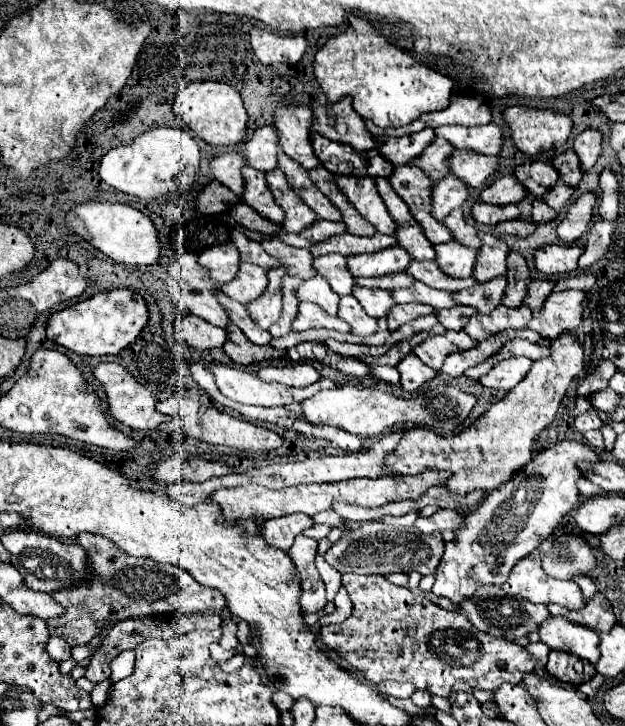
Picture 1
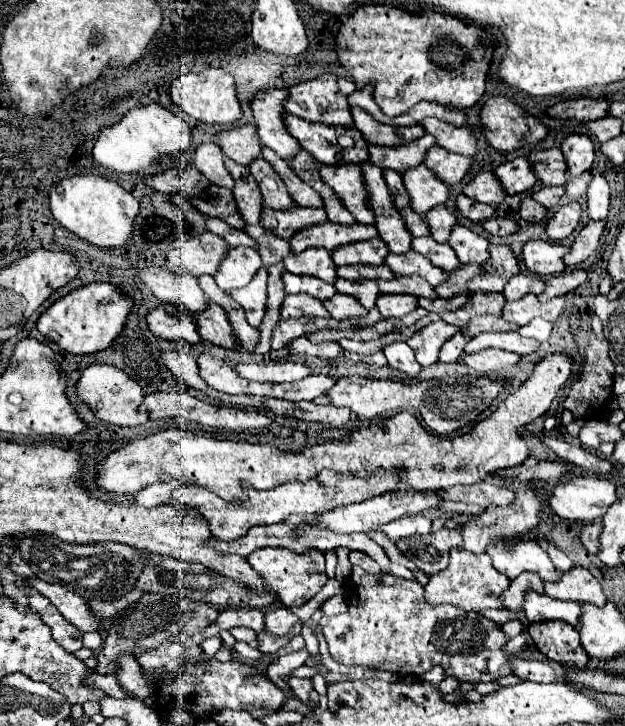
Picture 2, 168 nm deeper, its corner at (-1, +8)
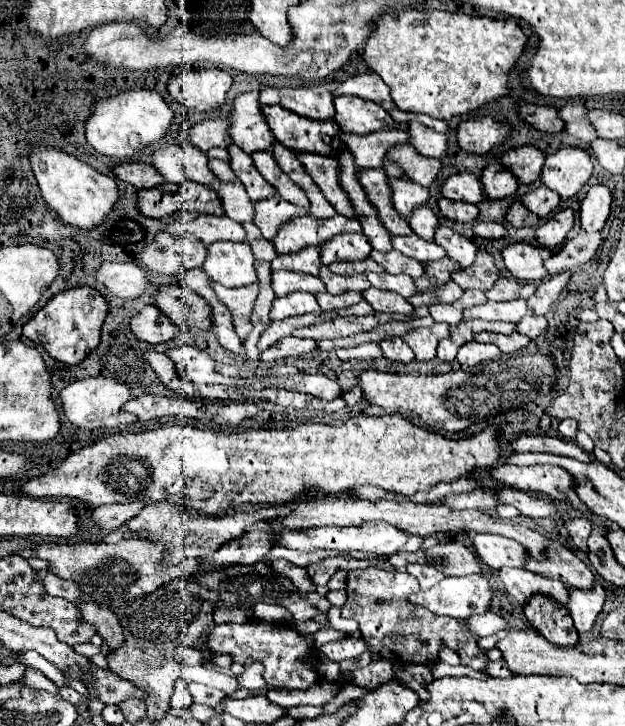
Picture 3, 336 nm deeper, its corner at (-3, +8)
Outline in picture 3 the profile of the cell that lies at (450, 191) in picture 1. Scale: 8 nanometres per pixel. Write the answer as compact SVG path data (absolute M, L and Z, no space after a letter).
M384 163L388 181L392 185L392 205L394 209L402 215L402 217L410 217L410 213L420 207L426 205L430 199L430 191L422 185L418 185L416 181L408 179L402 171L402 167L398 167L398 163Z

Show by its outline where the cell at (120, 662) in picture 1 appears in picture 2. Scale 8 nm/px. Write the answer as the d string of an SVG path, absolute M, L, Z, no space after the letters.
M122 655L120 657L120 671L118 671L118 679L122 683L122 687L130 693L134 693L138 699L146 699L152 695L152 691L148 689L146 681L142 679L140 673L140 665L136 663L134 655Z

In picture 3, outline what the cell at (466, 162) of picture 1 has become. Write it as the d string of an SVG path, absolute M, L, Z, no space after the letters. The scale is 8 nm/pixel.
M398 145L398 147L390 149L388 157L394 163L398 163L410 179L414 179L416 183L420 183L424 187L430 187L444 167L442 159L420 155L412 145Z

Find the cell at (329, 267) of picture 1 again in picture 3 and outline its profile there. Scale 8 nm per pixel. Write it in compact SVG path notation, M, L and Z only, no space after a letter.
M306 247L298 253L290 255L278 255L272 261L272 269L288 269L288 271L302 271L308 275L318 275L322 267L320 261L320 247Z

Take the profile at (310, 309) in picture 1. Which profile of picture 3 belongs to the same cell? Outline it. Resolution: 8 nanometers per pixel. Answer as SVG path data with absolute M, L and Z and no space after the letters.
M290 293L284 297L274 299L270 317L272 319L286 319L292 315L304 315L304 313L318 313L320 307L316 303L316 297L310 293Z

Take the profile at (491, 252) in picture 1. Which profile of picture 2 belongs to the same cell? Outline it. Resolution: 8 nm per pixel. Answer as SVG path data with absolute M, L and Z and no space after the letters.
M456 225L452 227L452 235L448 237L448 245L456 251L460 263L486 263L488 261L488 241L482 235L476 235L468 227Z

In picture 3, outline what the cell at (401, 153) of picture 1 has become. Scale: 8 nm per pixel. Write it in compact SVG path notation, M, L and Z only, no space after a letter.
M336 97L336 117L334 121L342 127L344 133L356 133L366 135L382 129L404 129L408 131L406 123L394 123L390 115L378 107L376 103L368 103L366 99L358 97Z

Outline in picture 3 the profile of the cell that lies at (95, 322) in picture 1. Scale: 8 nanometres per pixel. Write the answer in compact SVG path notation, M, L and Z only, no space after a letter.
M76 287L54 295L26 325L24 335L34 343L42 343L50 357L66 365L78 365L90 351L98 347L100 329L110 311L108 301L92 287Z

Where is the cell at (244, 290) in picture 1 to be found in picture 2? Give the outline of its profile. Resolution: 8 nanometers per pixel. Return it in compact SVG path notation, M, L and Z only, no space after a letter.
M234 247L228 249L228 255L224 255L224 261L220 263L214 279L220 289L240 289L246 287L256 271L262 267L260 255L252 247Z

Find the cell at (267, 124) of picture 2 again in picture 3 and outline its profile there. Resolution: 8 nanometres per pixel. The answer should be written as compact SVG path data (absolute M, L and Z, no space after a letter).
M260 91L242 93L234 99L234 109L230 111L230 139L236 143L242 151L254 153L254 151L268 151L272 149L272 143L276 141L264 115L262 105L258 101Z

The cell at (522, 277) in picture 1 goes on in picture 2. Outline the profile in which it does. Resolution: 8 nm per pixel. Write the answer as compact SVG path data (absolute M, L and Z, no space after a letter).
M492 245L488 247L488 265L484 265L484 275L476 275L476 279L468 281L468 289L486 289L500 293L512 275L520 273L518 261L508 245Z

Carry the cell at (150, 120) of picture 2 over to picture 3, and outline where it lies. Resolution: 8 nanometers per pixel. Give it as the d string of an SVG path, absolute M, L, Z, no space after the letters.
M134 89L98 101L94 115L86 123L86 139L98 153L130 161L140 149L164 139L172 131L172 121L174 111L158 93L150 89Z

